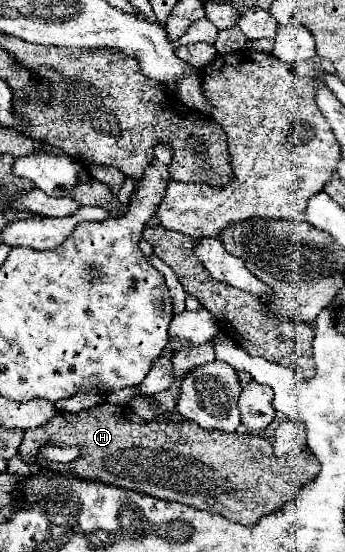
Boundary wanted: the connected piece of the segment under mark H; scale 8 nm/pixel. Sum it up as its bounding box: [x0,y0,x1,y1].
[18,402,320,526]

